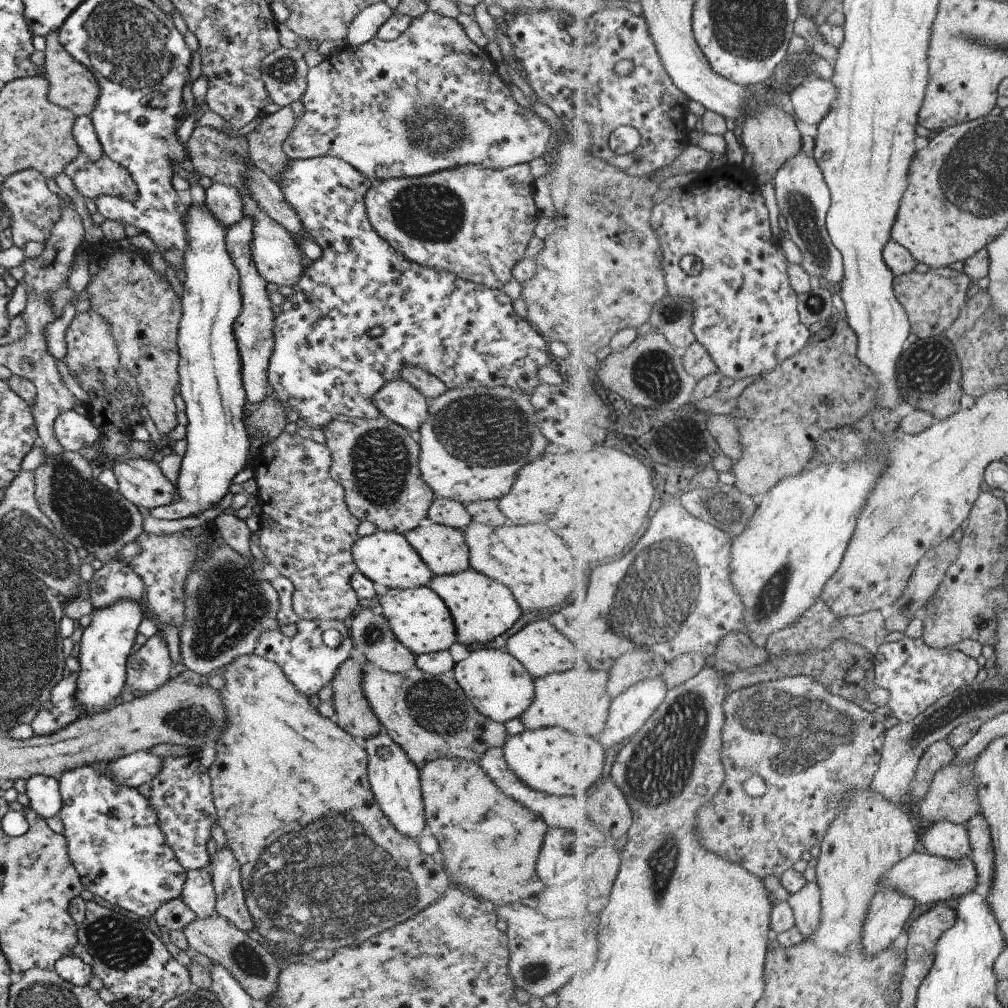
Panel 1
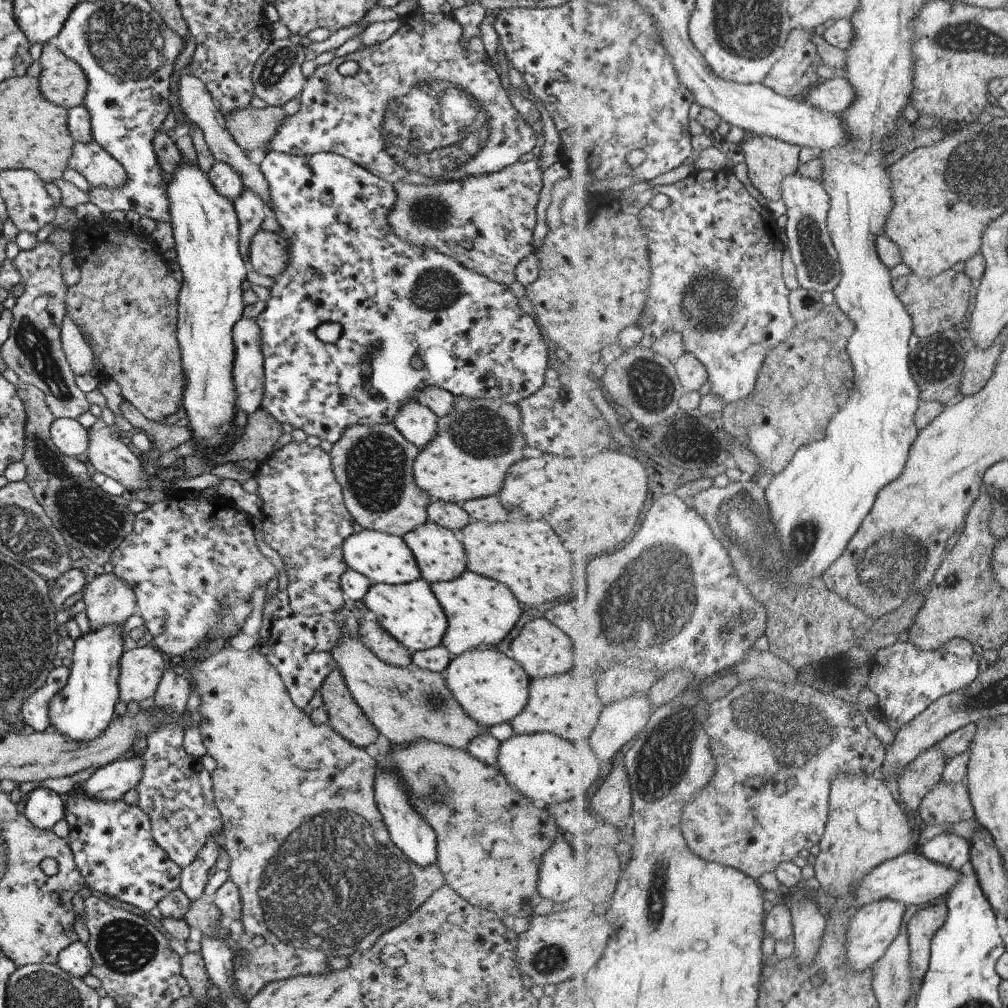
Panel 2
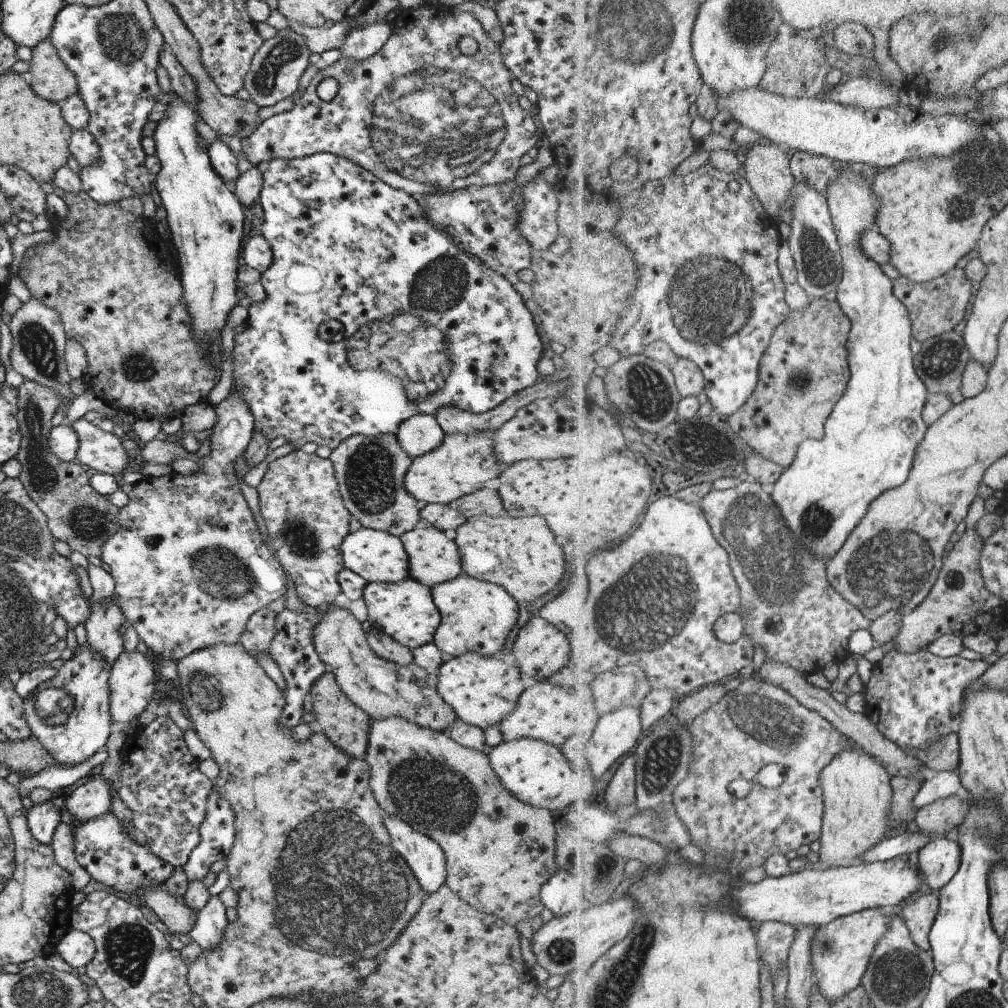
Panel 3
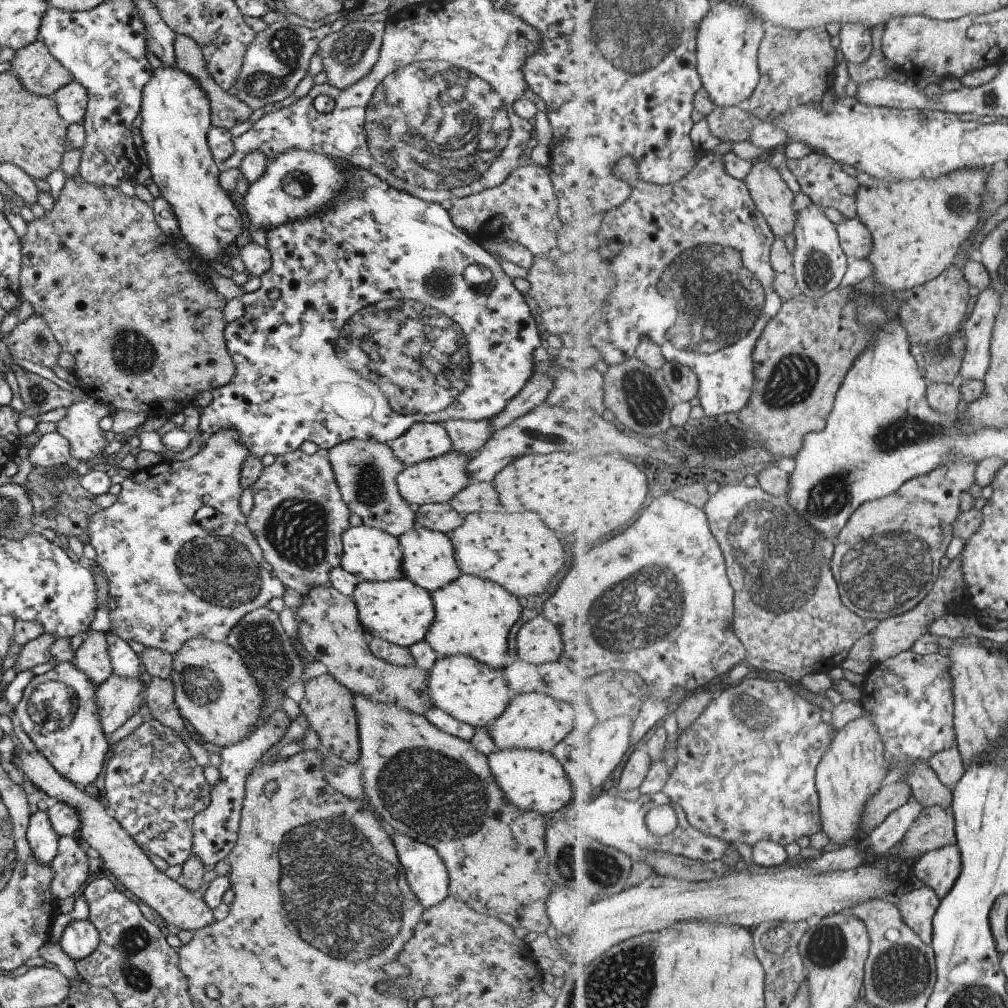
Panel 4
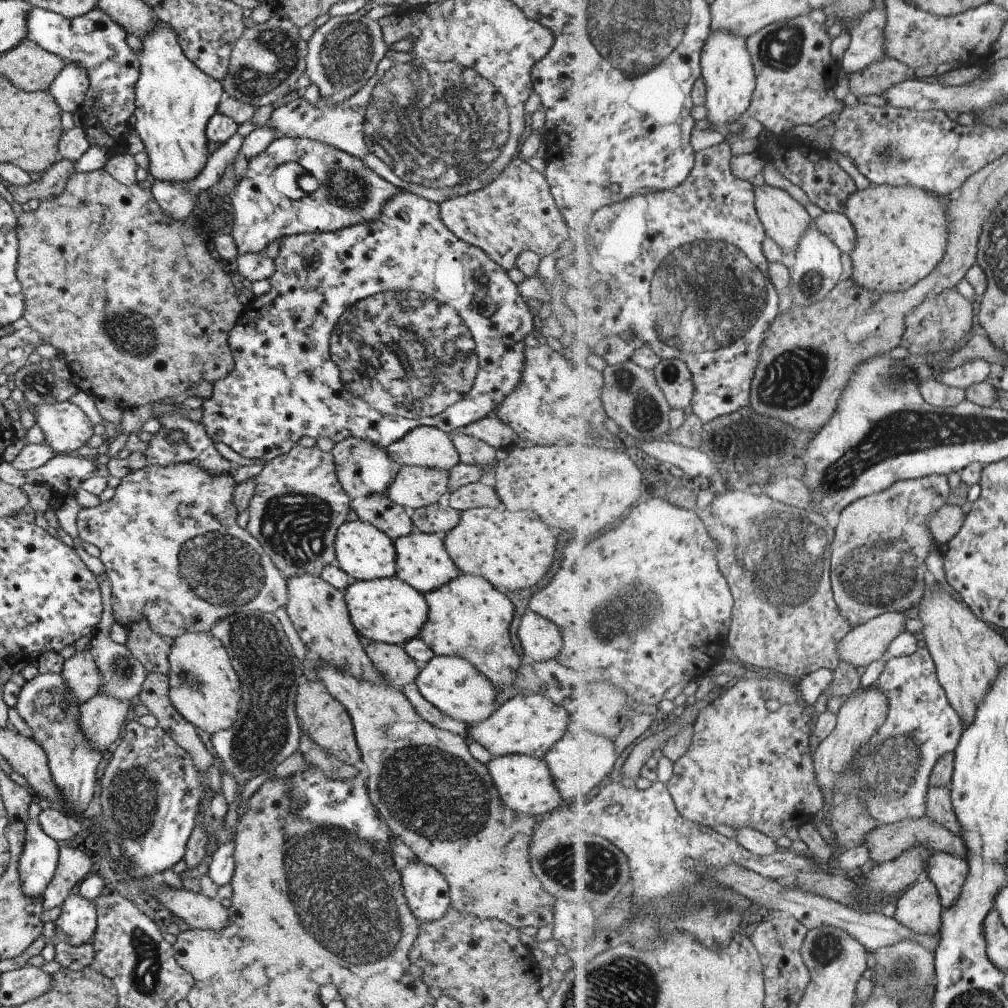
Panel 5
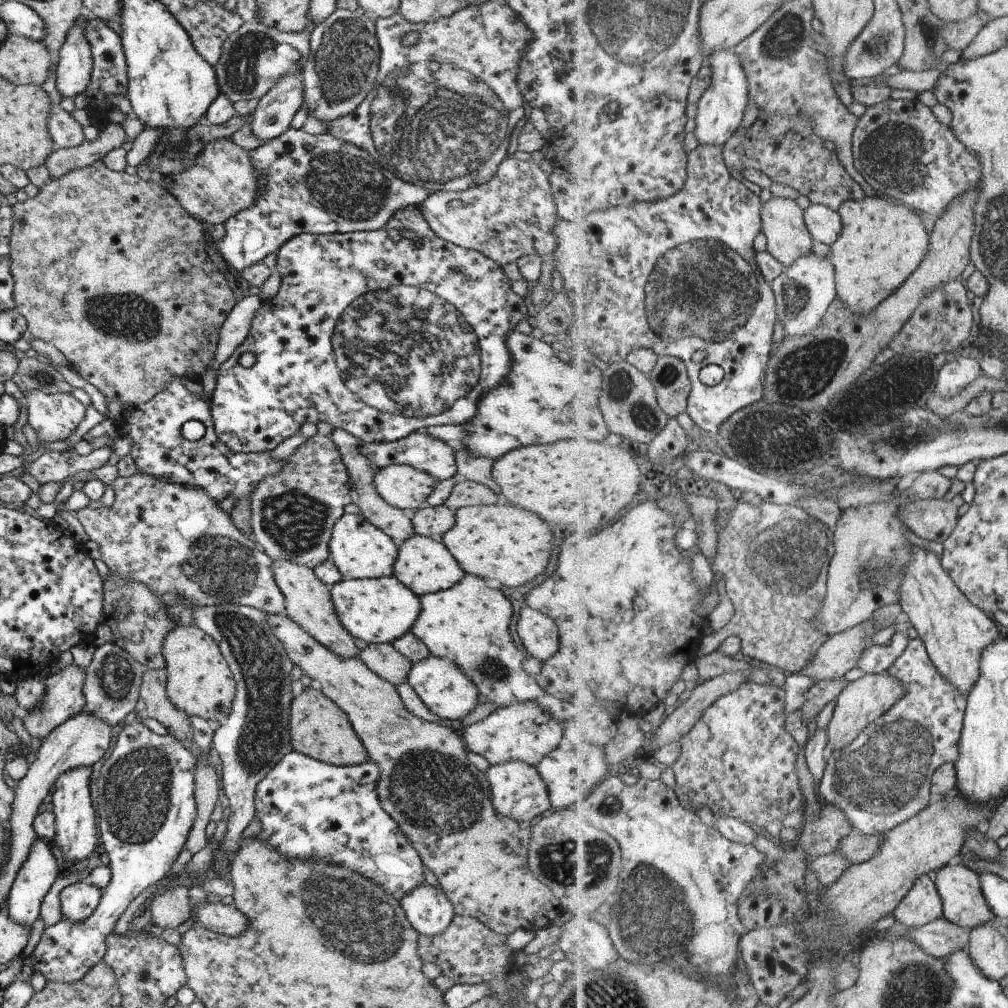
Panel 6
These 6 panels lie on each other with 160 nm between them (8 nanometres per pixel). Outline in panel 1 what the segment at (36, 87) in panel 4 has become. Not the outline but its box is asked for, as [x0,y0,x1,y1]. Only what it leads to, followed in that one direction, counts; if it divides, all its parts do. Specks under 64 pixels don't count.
[40,32,99,117]

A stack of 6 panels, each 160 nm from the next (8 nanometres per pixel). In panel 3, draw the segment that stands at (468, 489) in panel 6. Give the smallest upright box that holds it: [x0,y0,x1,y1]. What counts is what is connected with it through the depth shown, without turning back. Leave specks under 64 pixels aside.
[449,488,507,519]

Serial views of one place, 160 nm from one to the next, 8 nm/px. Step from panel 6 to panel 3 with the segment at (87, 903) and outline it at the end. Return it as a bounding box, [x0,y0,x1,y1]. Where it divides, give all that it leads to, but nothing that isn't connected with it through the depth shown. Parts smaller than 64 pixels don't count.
[51,928,95,968]

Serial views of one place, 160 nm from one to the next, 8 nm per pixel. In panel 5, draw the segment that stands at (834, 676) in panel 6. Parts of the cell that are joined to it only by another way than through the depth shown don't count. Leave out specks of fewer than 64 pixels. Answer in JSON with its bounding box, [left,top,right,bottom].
[839,612,907,667]

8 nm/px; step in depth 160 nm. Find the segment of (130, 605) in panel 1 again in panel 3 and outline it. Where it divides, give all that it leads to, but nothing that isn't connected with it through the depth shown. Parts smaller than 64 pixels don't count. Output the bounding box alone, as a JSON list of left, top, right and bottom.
[22,644,110,767]

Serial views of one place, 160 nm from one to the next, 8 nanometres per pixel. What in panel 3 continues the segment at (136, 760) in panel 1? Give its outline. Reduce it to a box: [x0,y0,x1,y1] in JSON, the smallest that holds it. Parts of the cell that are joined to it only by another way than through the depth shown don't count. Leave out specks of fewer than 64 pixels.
[64,778,111,822]

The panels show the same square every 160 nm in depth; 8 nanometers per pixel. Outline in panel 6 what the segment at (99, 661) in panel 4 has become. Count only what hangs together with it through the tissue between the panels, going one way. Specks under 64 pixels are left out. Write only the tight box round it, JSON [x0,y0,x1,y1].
[23,665,85,739]

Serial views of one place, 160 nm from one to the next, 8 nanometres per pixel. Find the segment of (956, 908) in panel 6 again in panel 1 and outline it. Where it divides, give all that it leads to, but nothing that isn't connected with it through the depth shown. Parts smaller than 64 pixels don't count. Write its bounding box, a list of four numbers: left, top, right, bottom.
[921,821,973,862]

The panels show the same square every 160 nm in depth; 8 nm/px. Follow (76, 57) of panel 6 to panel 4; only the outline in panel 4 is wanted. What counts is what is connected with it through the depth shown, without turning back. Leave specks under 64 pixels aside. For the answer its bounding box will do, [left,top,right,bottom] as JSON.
[53,81,86,125]

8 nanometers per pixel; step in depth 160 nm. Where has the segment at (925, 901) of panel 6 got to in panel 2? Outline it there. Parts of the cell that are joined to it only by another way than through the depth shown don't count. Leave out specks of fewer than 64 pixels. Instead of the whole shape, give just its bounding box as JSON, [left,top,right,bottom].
[908,903,949,983]

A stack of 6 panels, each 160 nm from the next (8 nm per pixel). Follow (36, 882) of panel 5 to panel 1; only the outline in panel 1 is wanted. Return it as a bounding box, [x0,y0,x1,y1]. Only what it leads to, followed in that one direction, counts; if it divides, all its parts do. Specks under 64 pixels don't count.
[25,775,61,819]

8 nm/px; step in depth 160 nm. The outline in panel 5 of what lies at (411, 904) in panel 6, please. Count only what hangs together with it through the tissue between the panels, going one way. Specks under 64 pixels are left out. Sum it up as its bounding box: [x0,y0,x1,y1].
[398,859,448,924]

